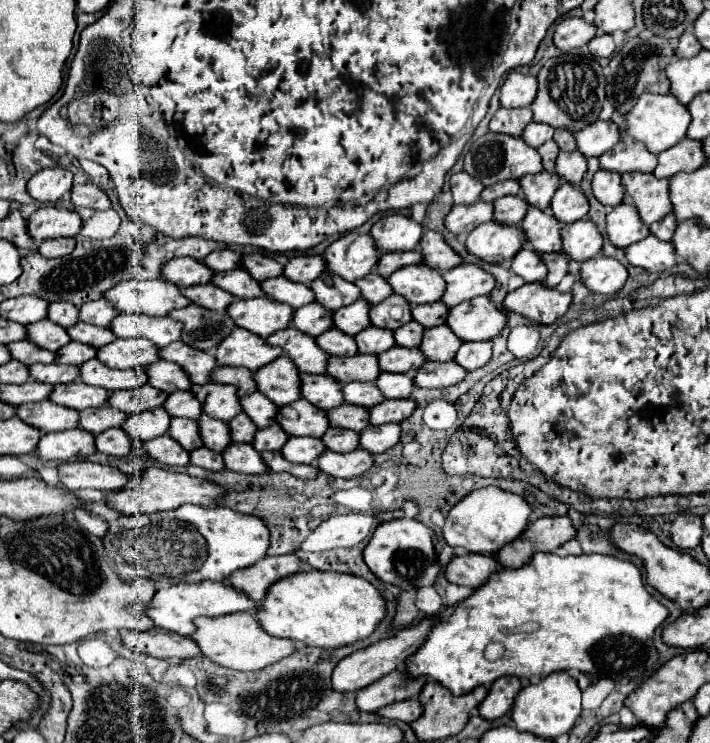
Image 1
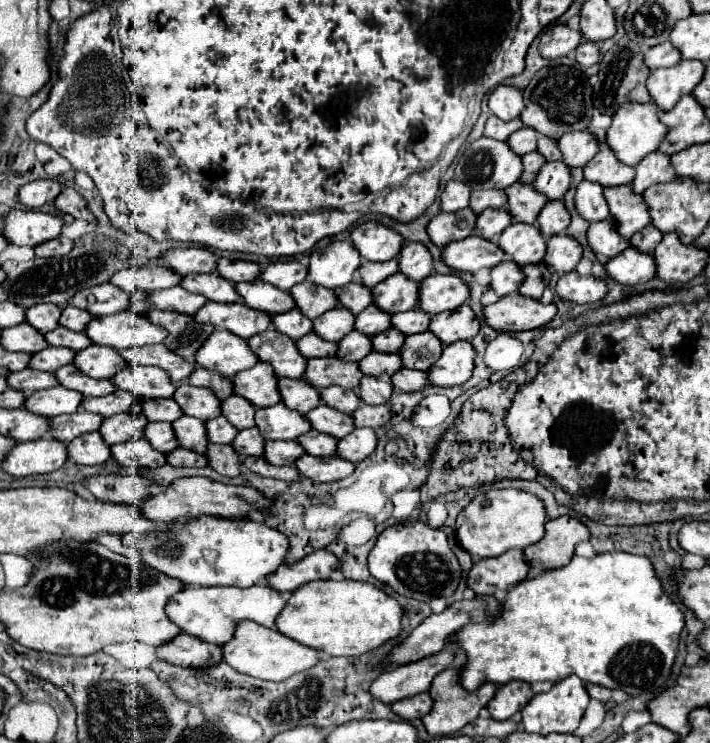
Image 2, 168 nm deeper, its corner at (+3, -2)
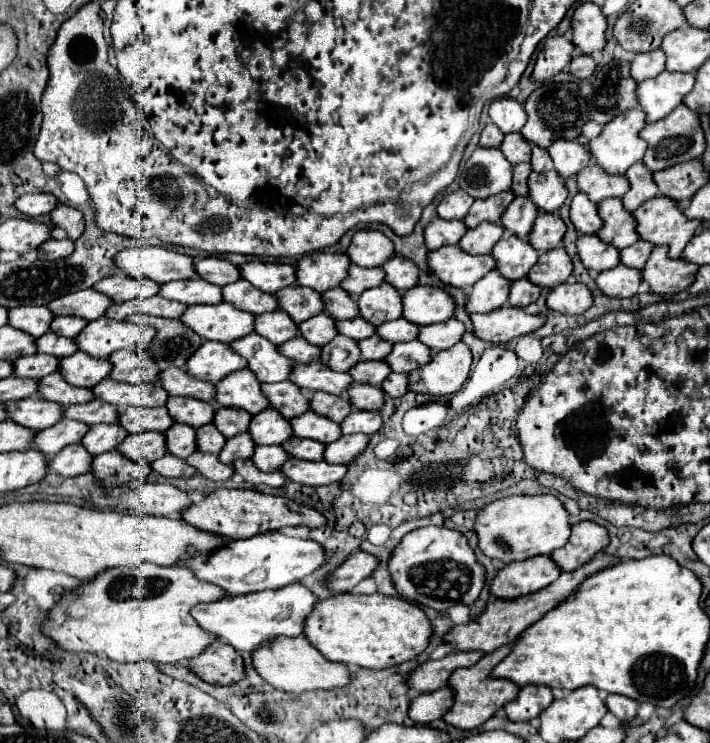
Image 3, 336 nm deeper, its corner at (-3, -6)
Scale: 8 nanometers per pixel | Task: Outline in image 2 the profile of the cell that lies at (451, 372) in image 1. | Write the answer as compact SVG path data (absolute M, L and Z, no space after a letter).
M401 368L391 376L391 384L403 392L415 392L425 388L425 372L421 370L409 370L409 368Z

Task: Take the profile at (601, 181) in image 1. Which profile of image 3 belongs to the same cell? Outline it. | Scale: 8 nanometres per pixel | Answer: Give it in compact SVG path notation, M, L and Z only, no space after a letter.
M581 192L571 202L571 222L581 234L597 234L599 228L603 228L597 204L589 196L583 196Z

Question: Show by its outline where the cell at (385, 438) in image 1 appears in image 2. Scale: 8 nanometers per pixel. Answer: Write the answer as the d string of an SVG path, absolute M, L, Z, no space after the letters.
M355 428L337 442L337 456L353 464L367 458L377 446L377 434L371 428Z

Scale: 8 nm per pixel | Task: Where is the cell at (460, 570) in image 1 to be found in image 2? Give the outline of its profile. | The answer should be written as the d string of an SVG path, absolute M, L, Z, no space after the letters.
M505 552L497 558L483 558L473 564L467 586L475 594L505 594L509 588L527 580L531 566L523 552Z

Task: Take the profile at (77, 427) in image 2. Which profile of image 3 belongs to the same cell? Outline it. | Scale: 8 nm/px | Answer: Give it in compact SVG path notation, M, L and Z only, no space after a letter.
M61 420L37 434L35 448L47 456L55 456L55 452L61 452L67 444L83 440L83 432L87 432L87 428L87 424L79 424L75 420Z

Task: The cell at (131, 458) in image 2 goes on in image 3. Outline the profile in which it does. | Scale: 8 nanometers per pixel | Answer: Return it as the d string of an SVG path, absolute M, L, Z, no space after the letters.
M117 450L99 454L93 458L93 474L105 486L119 486L131 480L139 480L141 472L149 474L151 472L149 464L127 460L127 456L121 456L121 452Z

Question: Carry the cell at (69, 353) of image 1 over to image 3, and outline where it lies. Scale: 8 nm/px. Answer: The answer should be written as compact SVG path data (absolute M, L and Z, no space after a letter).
M31 354L17 358L13 366L15 366L15 376L41 380L43 376L49 376L59 370L59 358L47 354Z

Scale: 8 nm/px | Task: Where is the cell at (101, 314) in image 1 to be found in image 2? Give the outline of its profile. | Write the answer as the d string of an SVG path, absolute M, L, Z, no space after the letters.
M65 306L63 308L63 314L59 318L59 326L65 326L69 330L75 330L75 332L81 332L87 328L91 316L89 312L81 312L81 308L73 308L73 306Z

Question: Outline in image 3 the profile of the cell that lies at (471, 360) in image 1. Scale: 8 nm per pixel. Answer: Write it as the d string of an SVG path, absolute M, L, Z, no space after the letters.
M459 342L449 350L441 350L425 366L409 374L409 390L423 394L455 394L469 376L473 354L467 344Z

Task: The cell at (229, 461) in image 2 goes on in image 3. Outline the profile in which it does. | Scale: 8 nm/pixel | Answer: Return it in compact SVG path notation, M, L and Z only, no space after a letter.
M193 452L189 458L187 458L187 464L195 466L199 474L203 474L205 478L211 478L211 480L229 480L235 470L227 464L223 464L219 460L217 454L205 454L205 452Z

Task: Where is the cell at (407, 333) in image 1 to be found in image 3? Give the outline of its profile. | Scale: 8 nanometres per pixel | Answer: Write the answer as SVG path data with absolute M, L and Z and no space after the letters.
M371 336L359 342L361 346L361 360L385 360L393 348L387 340L379 340L379 336Z

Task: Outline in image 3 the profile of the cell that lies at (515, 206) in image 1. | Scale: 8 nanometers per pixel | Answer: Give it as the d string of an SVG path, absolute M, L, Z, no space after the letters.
M483 222L477 228L467 230L467 234L459 242L459 246L471 254L491 254L491 248L499 242L499 238L503 234L505 234L505 230L501 228L501 224Z

